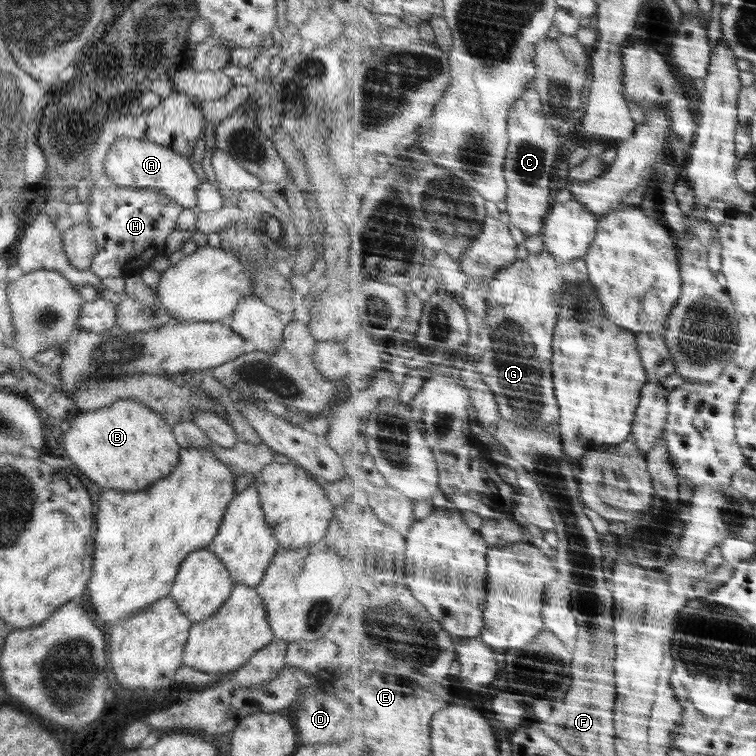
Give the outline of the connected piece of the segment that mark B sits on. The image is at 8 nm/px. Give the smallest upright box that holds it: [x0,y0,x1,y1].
[65,399,180,490]

